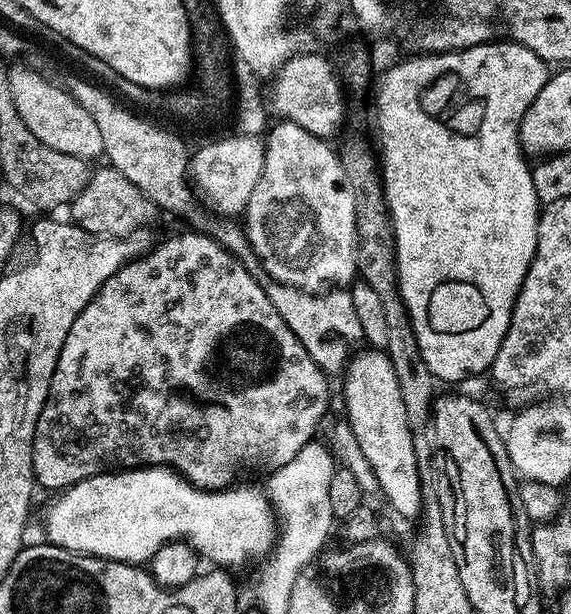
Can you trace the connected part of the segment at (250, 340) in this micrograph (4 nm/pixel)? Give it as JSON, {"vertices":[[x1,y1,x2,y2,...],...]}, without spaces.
{"vertices":[[190,231,187,235,174,235,171,239,166,239,150,248,146,254,141,255,139,259,133,259,132,262,126,263,112,277,108,277,108,281,104,281,104,285,94,294,88,306,82,310,80,317,76,317,76,321,72,321,72,329,68,329,68,337,64,341,64,349,58,358,56,365,56,373,52,377,52,385,50,386,50,396,46,398,44,409,40,413,40,421,36,425,36,437,34,438,34,448,32,449,32,465,34,466,34,478,39,488,47,487,53,493,61,492,63,489,79,483,82,479,87,479,93,475,101,475,109,473,115,469,129,469,131,467,173,467,179,475,185,475,189,483,194,486,203,488,208,491,225,491,227,487,233,487,245,475,250,475,253,471,265,471,271,473,278,471,282,466,287,465,294,457,315,438,314,435,318,431,318,426,322,423,322,418,326,415,326,406,330,403,330,383,325,371,321,371,316,365,316,361,312,361,312,357,308,357,308,349,304,349,304,345,300,345,300,341,296,337,296,333,292,333,292,329,288,329,288,325,284,325,284,317,280,317,280,313,276,313,276,309,272,305,272,301,268,301,266,296,266,288,261,282,254,280,255,276,250,270,241,263,235,255,224,250,215,239,211,239,205,233]]}

